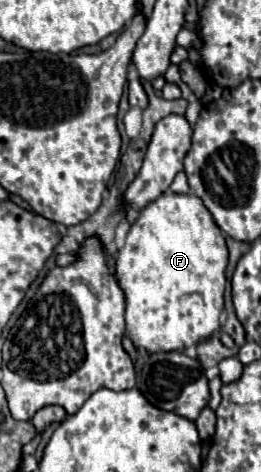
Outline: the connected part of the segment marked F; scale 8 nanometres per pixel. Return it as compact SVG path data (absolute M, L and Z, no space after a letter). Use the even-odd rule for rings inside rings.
M166 190L158 200L146 204L130 226L126 244L116 260L116 278L126 296L126 328L134 346L142 346L148 352L170 352L210 338L212 332L220 328L220 314L224 310L222 294L226 284L226 264L228 250L224 234L198 196Z

